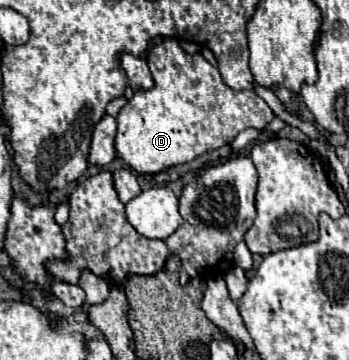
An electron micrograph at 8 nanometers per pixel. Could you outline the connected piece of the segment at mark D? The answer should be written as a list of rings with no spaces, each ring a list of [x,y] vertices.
[[[163,39],[163,43],[153,47],[151,53],[147,55],[147,63],[149,69],[153,71],[155,87],[149,91],[135,93],[133,99],[121,109],[117,117],[117,137],[115,137],[115,149],[119,157],[137,173],[155,175],[169,167],[189,163],[207,151],[231,143],[235,135],[241,133],[243,129],[253,127],[263,131],[267,123],[271,123],[275,117],[271,107],[255,91],[233,91],[223,83],[217,67],[213,67],[201,53],[189,55],[173,39]]]

